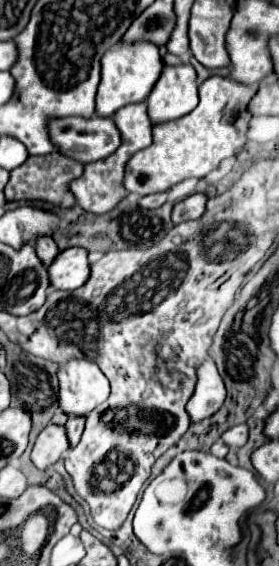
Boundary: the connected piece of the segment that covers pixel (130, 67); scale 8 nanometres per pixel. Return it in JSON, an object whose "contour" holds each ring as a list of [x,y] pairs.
{"contour":[[[115,43],[101,59],[101,83],[97,89],[95,115],[111,117],[117,109],[145,99],[159,79],[161,69],[163,61],[155,43]]]}

